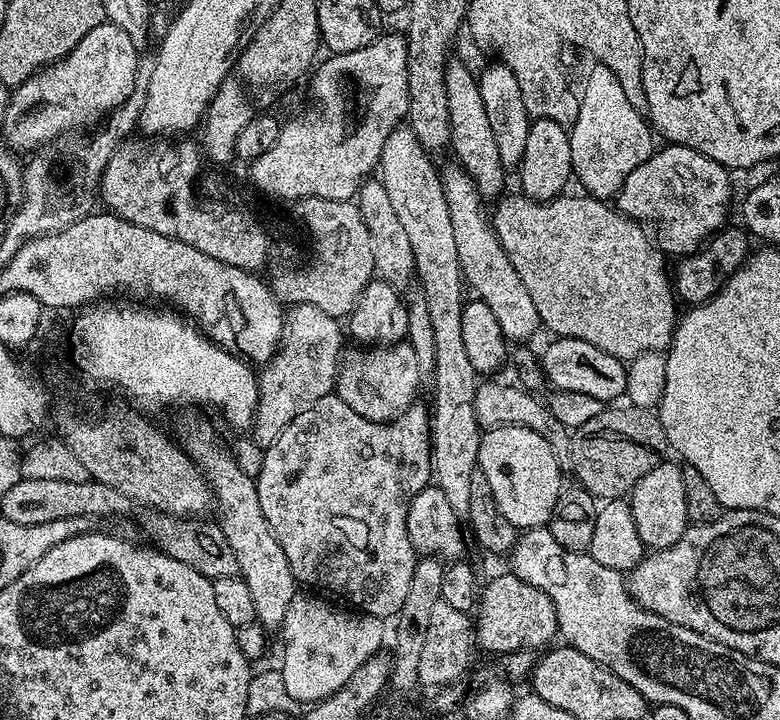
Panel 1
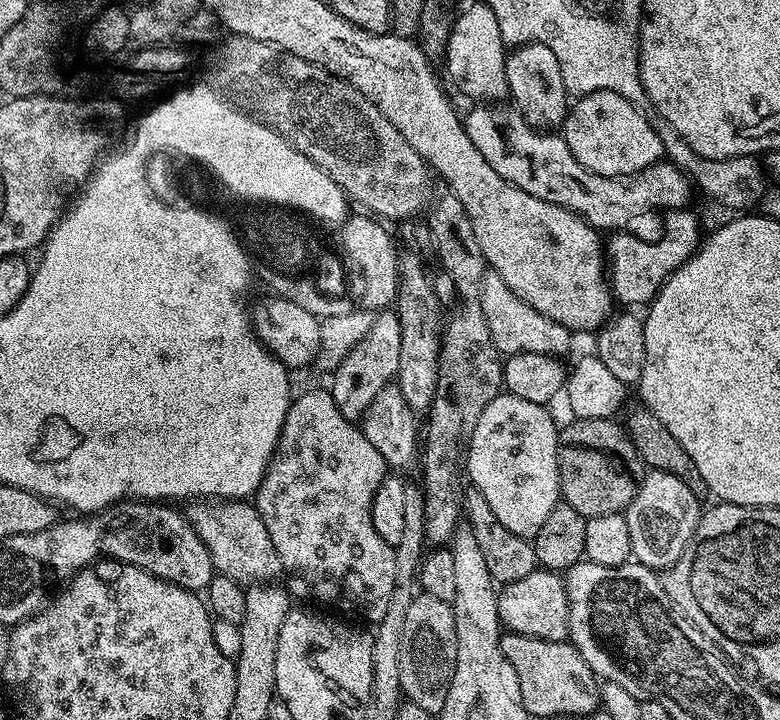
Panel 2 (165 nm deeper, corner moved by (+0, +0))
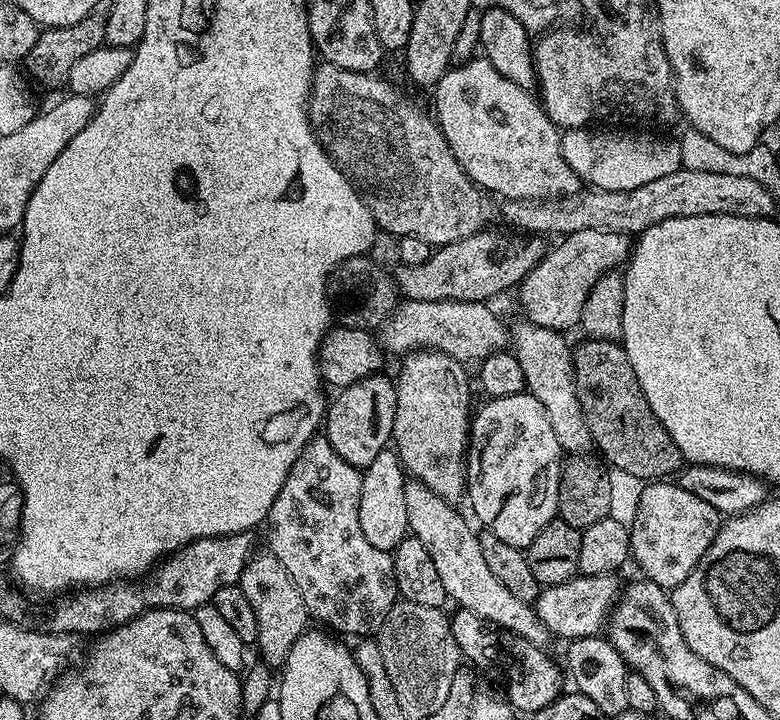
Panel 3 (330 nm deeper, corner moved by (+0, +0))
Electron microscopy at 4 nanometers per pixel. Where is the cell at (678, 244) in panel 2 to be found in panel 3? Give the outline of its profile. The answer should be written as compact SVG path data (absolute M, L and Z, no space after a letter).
M578 230L569 232L557 248L549 247L545 251L542 262L526 274L524 281L518 286L520 304L524 307L527 323L537 324L539 328L552 328L556 332L564 332L568 328L576 328L580 323L582 308L586 306L586 298L590 290L608 272L617 271L627 261L633 246L633 241L622 232L607 232L606 230Z

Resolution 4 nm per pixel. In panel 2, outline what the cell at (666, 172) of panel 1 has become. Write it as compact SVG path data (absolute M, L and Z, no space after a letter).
M480 102L463 117L470 142L506 182L542 198L542 202L554 202L566 210L576 212L586 223L597 230L628 230L635 220L651 212L684 208L694 193L694 185L677 164L657 162L633 176L603 176L594 174L570 154L563 135L549 134L527 124L526 118L515 106L504 102Z

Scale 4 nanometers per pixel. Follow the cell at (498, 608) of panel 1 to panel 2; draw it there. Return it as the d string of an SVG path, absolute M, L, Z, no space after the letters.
M537 570L526 574L526 578L518 578L518 582L503 585L499 589L496 601L500 623L507 631L550 642L569 639L568 599L561 573Z

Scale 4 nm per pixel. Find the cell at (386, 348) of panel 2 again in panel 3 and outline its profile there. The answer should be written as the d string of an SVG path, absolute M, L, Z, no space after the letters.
M384 375L367 376L350 386L339 389L337 396L340 397L333 404L331 401L327 405L326 415L322 421L322 432L327 436L330 446L334 446L334 450L338 450L338 454L342 454L342 458L346 458L346 462L350 462L350 466L361 470L368 468L370 462L374 462L374 458L378 458L378 454L382 454L382 450L389 447L392 439L394 410L396 409L396 386L391 375L389 377Z

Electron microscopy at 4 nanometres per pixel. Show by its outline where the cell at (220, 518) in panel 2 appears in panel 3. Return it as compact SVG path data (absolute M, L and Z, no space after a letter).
M260 550L253 555L242 570L238 587L242 590L242 594L246 594L254 614L258 614L256 644L264 655L261 656L263 663L273 670L283 669L291 647L299 636L310 628L308 607L306 602L302 602L302 590L294 586L294 578L290 578L290 570L286 570L286 566L278 562L278 558L271 550Z

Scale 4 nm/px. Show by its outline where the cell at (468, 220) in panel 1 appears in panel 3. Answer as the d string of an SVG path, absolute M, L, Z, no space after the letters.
M521 322L517 328L513 327L510 332L510 344L522 366L525 389L531 396L538 398L538 402L542 402L542 410L546 410L546 418L550 418L550 426L554 426L554 438L558 438L558 446L568 454L584 454L587 453L587 448L593 447L592 435L584 425L582 406L576 397L576 367L572 361L574 352L570 344L568 348L564 338L566 338L564 332L556 332L552 328L539 328L537 324L527 322Z

